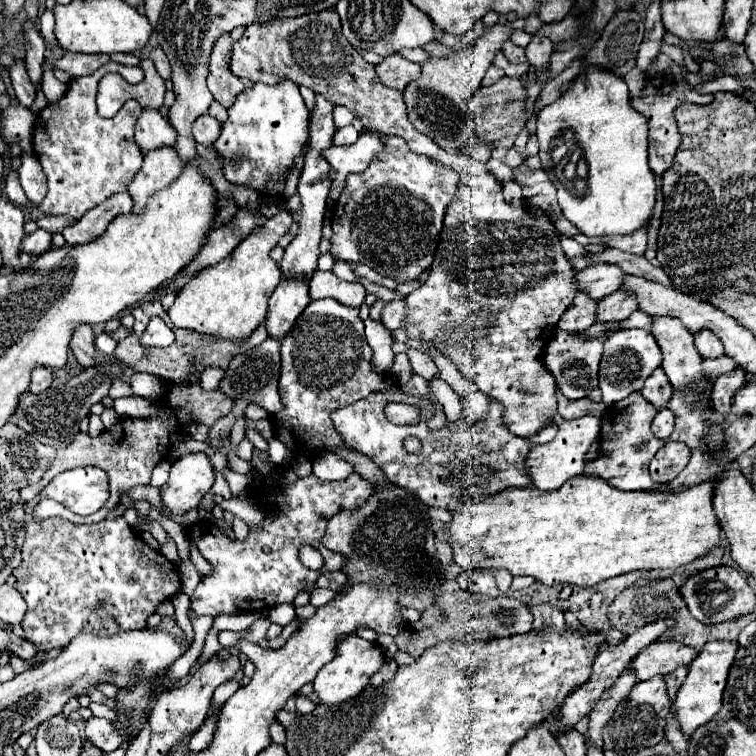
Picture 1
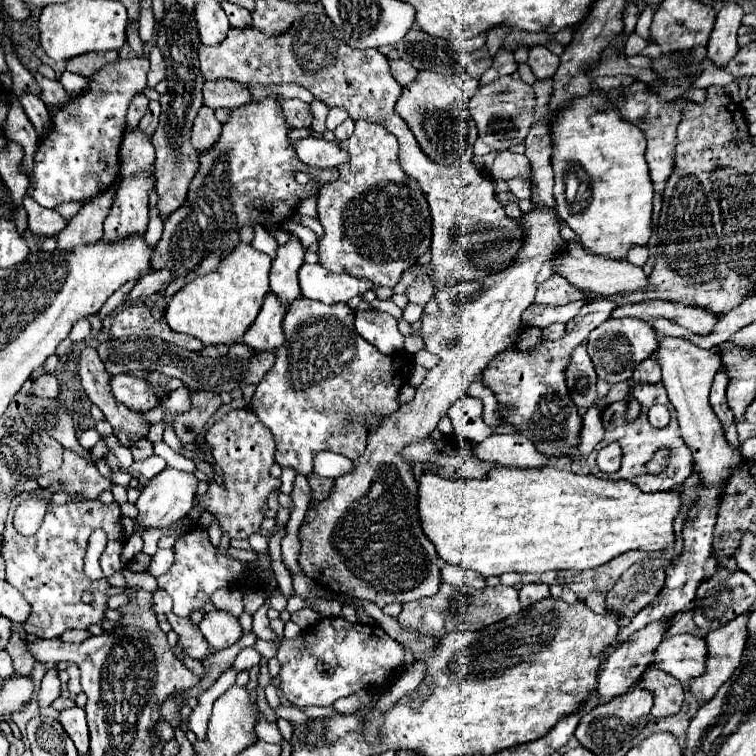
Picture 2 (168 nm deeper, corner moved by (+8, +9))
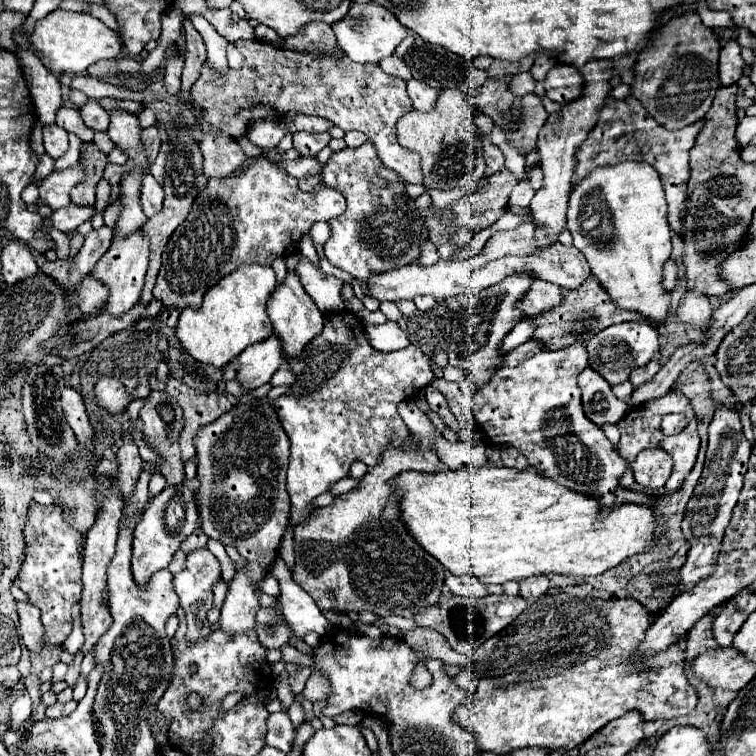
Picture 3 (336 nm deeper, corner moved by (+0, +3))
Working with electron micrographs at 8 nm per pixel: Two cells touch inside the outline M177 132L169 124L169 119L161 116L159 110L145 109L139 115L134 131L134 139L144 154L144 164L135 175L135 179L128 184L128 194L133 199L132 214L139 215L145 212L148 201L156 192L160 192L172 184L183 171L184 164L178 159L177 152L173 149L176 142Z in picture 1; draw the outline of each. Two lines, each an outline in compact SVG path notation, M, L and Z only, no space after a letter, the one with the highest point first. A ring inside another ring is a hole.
M142 110L136 123L134 139L143 154L166 146L173 147L176 138L176 130L169 124L168 118L161 116L159 110Z
M166 146L144 154L144 164L128 184L128 194L133 199L132 214L145 212L148 201L156 192L172 184L183 171L184 164L178 159L173 147Z

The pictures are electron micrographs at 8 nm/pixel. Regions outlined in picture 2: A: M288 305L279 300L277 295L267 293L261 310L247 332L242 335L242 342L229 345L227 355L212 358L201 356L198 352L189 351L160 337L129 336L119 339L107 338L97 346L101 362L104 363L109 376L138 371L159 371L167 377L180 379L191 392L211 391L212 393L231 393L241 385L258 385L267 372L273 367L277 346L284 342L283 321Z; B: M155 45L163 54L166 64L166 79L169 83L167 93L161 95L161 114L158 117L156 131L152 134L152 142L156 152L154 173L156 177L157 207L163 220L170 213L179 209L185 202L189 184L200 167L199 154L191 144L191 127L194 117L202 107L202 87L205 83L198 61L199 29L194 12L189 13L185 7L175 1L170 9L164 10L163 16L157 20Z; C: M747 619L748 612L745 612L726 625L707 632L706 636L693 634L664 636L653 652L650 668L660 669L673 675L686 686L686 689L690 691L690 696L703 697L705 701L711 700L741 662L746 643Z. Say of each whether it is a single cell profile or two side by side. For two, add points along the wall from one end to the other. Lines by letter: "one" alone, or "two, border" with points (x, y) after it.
A: two, border (242, 342), (251, 348), (273, 351)
B: one
C: two, border (704, 636), (706, 653), (703, 672), (694, 676), (686, 685)

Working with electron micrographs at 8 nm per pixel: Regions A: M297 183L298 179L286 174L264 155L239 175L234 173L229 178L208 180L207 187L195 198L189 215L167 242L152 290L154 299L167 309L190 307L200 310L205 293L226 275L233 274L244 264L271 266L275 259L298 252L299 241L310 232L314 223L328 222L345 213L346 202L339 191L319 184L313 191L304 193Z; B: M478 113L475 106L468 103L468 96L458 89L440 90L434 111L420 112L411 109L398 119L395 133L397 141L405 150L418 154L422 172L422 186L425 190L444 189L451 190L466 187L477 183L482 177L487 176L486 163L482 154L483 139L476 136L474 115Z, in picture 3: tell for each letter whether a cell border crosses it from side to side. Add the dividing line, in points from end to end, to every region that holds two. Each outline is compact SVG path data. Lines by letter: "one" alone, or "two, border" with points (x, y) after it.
A: one
B: one

